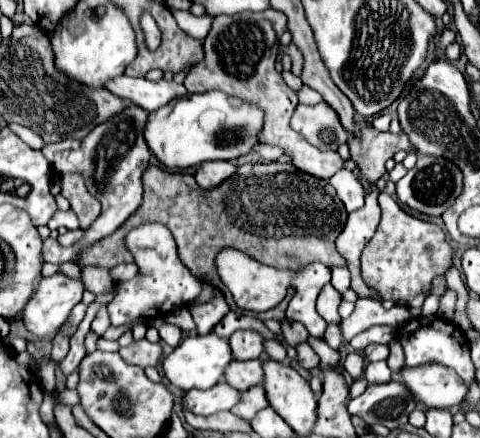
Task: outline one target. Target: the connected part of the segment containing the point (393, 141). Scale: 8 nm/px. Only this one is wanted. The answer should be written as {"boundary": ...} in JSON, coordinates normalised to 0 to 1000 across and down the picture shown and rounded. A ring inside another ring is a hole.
{"boundary":[[[777,288],[752,292],[748,311],[735,311],[723,320],[731,365],[748,374],[748,384],[760,393],[760,406],[781,420],[806,388],[802,370],[831,342],[856,347],[856,329],[848,311],[835,306],[815,306],[815,301],[790,301]]]}

